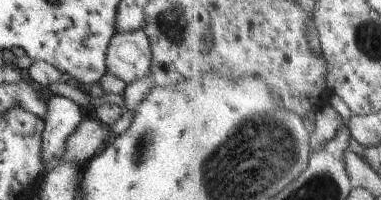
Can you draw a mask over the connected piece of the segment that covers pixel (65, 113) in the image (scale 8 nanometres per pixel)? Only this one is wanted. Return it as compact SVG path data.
M54 94L49 96L45 104L41 156L45 169L50 169L61 161L65 137L84 118L86 110L69 98Z

